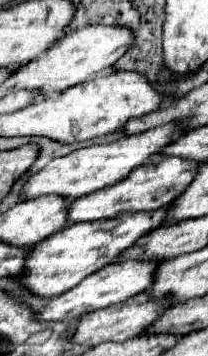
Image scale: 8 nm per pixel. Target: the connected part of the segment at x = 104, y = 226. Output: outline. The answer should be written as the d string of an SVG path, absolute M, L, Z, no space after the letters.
M167 206L157 212L125 212L115 220L95 220L95 222L79 222L63 228L55 236L39 242L35 252L27 258L27 268L23 270L25 286L39 296L59 296L69 288L81 284L87 276L115 262L121 252L131 248L141 236L147 236L151 230L159 228L167 220Z

